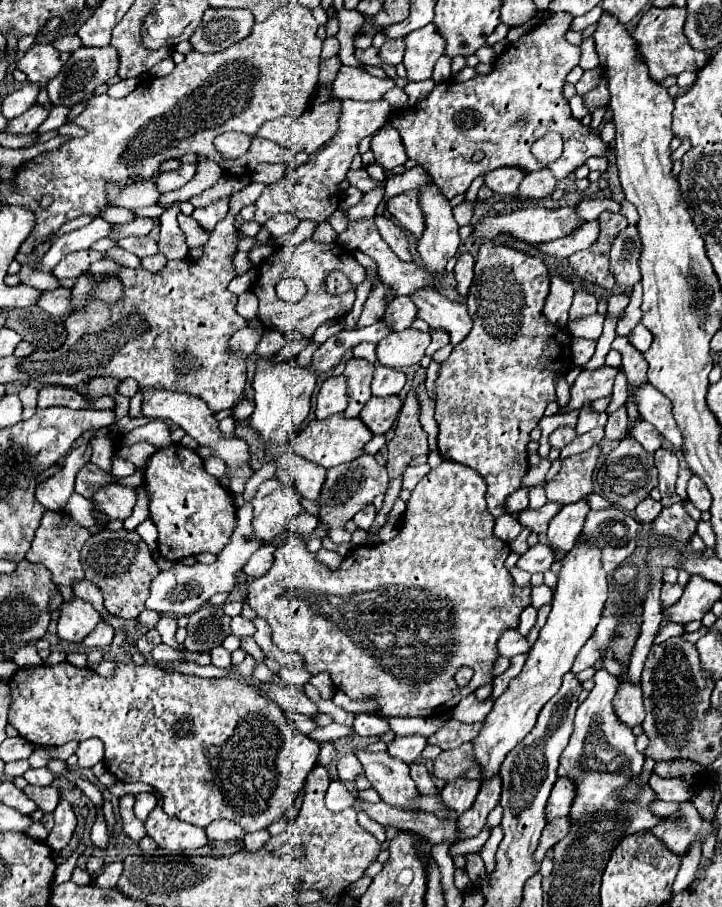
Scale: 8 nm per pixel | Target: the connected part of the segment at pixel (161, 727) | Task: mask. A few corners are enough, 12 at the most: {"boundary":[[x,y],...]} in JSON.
{"boundary":[[19,668],[33,744],[99,738],[171,818],[267,828],[319,744],[229,678]]}

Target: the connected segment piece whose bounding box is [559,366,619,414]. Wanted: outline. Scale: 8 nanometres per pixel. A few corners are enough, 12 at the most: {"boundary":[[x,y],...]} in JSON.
{"boundary":[[619,368],[581,372],[571,386],[565,414],[611,396]]}

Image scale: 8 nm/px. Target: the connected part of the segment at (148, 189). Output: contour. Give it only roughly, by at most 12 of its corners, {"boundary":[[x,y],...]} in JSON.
{"boundary":[[155,182],[117,188],[107,184],[113,206],[137,210],[157,204]]}

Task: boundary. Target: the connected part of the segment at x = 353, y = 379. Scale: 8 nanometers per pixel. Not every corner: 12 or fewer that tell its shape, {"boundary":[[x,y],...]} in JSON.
{"boundary":[[363,358],[345,362],[347,418],[371,398],[375,366]]}

